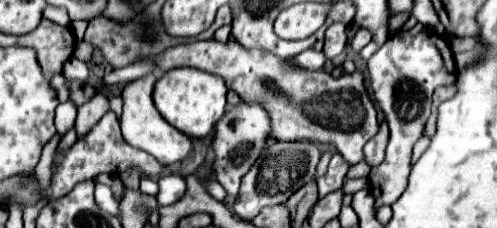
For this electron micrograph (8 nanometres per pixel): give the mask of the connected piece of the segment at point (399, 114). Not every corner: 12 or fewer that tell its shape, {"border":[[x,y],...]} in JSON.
{"border":[[416,24],[368,60],[390,126],[370,170],[376,208],[406,190],[436,86],[456,82],[450,44]]}

